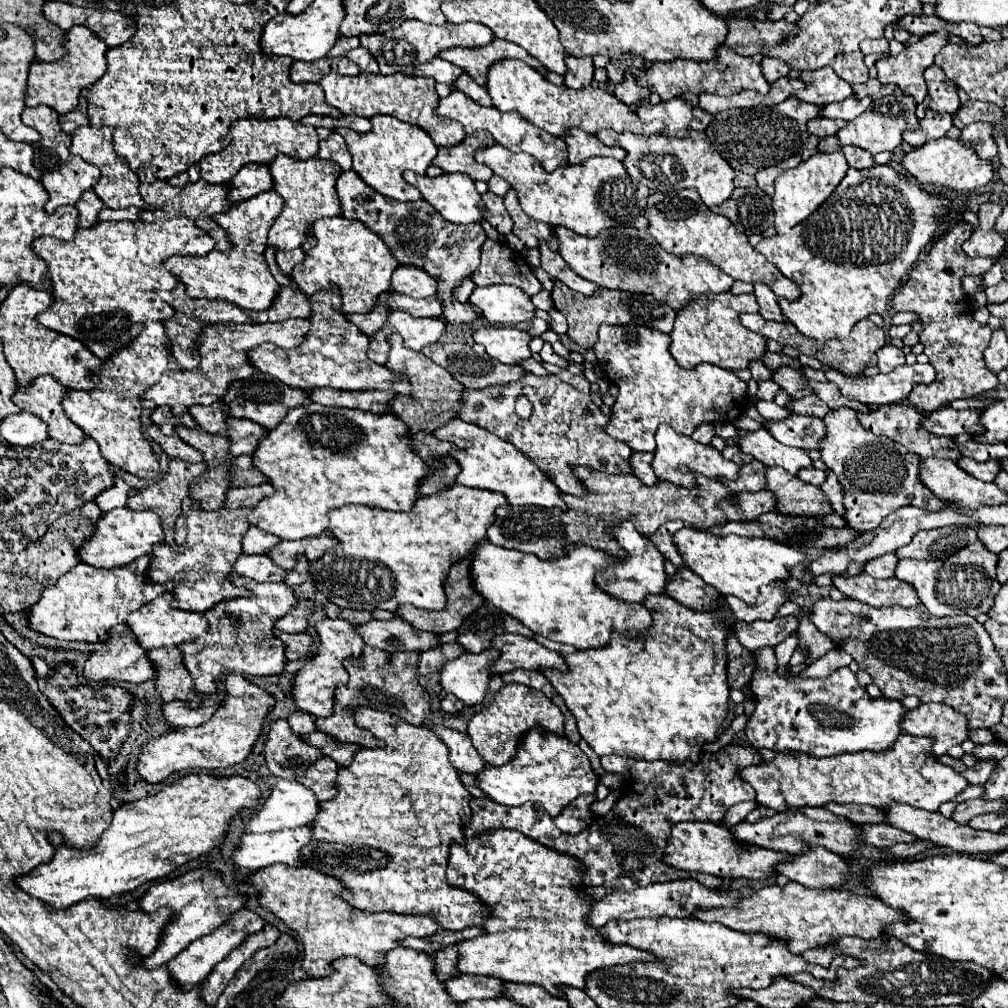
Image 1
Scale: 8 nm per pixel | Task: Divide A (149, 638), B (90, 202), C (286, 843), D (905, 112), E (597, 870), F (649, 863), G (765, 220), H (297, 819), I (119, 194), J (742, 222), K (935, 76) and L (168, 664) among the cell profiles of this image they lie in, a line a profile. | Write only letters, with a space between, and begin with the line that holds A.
A
B
C
D
E F
G J
H
I
K
L

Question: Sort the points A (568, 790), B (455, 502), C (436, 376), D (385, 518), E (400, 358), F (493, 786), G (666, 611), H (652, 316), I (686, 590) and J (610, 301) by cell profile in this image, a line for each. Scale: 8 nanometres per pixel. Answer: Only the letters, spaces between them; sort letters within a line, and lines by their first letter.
A F
B D
C E
G
H J
I

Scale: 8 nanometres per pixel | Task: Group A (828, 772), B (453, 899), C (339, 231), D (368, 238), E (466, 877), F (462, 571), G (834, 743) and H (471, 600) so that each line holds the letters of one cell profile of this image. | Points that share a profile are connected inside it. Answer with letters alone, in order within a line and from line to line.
A
B
C D
E
F H
G

